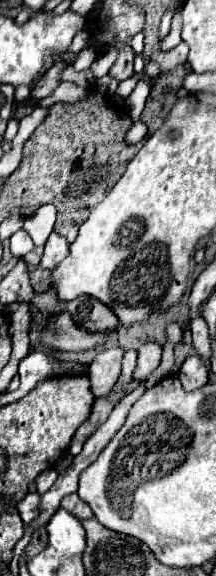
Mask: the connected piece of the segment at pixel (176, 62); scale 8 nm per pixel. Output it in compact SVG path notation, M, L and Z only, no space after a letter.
M182 41L176 47L176 50L170 50L170 52L152 52L150 54L150 60L156 62L160 66L160 74L164 72L170 72L174 68L183 65L187 62L187 57L189 53L188 45Z

